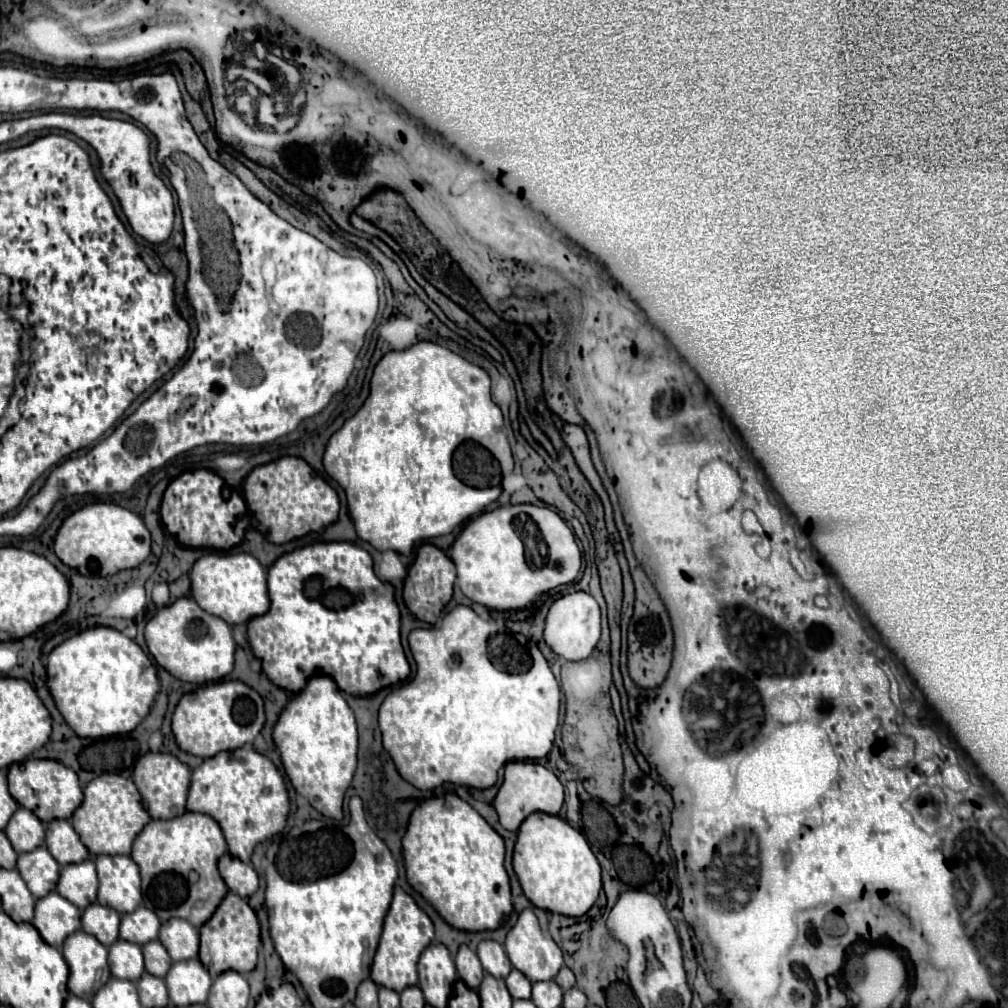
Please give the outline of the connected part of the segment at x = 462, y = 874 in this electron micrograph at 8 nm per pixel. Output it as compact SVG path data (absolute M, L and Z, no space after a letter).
M458 795L428 799L412 813L408 831L402 839L408 883L432 903L442 919L454 929L488 931L498 929L512 913L510 879L504 869L504 839Z

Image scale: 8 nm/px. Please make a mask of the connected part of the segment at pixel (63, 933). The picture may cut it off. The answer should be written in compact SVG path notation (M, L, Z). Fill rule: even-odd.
M52 891L36 901L36 915L32 919L32 925L48 945L62 947L66 937L82 927L80 917L82 911L76 905Z

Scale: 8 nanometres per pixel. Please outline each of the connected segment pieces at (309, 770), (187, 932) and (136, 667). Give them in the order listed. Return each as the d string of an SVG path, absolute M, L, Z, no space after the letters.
M312 677L306 687L290 699L274 727L274 743L294 789L322 815L338 821L344 819L342 805L356 771L358 733L354 713L330 677Z
M174 917L162 923L158 939L166 947L172 961L186 961L186 959L198 957L200 935L198 935L198 929L190 925L186 919Z
M112 627L86 629L48 655L48 689L66 723L80 737L124 735L150 713L160 683L150 657L124 633Z

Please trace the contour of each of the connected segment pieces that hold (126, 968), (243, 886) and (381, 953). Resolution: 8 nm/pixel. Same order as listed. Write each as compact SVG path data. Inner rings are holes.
M118 939L112 945L112 949L108 949L108 963L112 967L114 977L138 981L144 973L142 947L136 943L128 943L124 939ZM110 953L112 953L112 959L110 959Z
M222 855L220 863L218 863L220 875L226 881L228 889L234 891L240 897L250 897L252 893L256 893L258 889L258 875L254 871L254 867L242 863L236 857L230 855Z
M394 889L394 899L388 909L386 921L384 921L384 933L380 937L380 945L374 955L372 965L372 981L380 987L392 989L396 993L402 993L406 987L412 987L418 983L416 973L416 961L420 953L432 943L434 939L434 925L430 917L416 905L416 901L402 889Z

